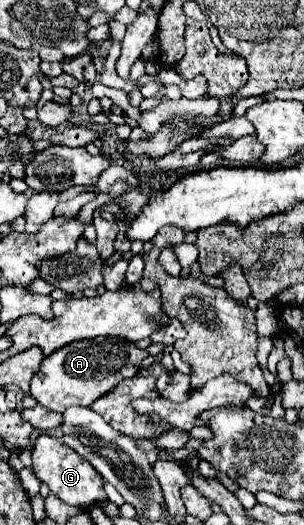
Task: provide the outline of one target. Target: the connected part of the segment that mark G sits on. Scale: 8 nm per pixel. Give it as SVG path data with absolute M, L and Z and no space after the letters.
M42 434L34 442L34 448L32 448L32 468L34 468L36 476L42 482L46 482L50 486L50 490L60 500L64 500L66 504L78 502L76 506L92 506L92 504L104 502L108 498L106 492L104 492L104 480L92 468L92 464L88 464L88 460L84 460L82 456L78 456L76 452L72 452L72 448L68 448L66 444L62 444L58 438L52 438L48 434Z

